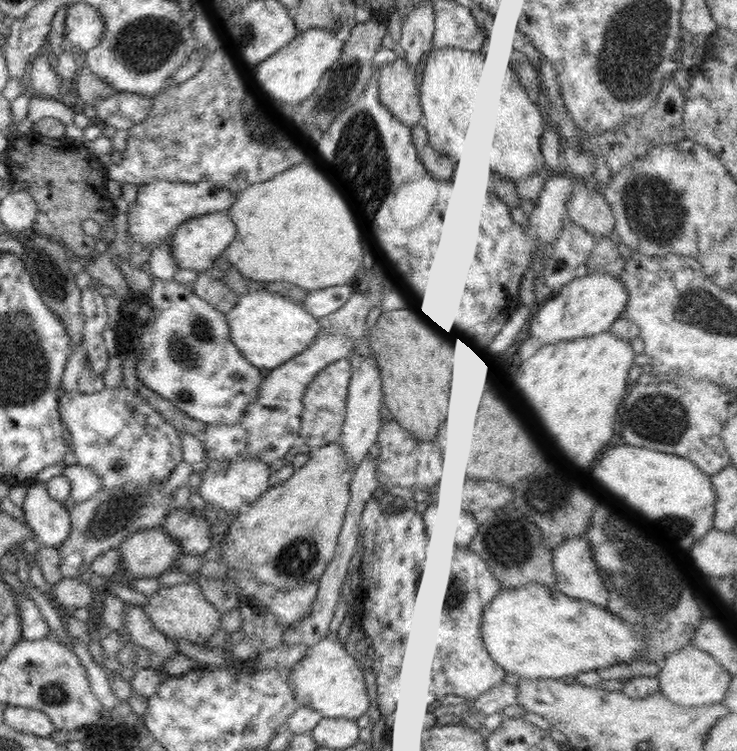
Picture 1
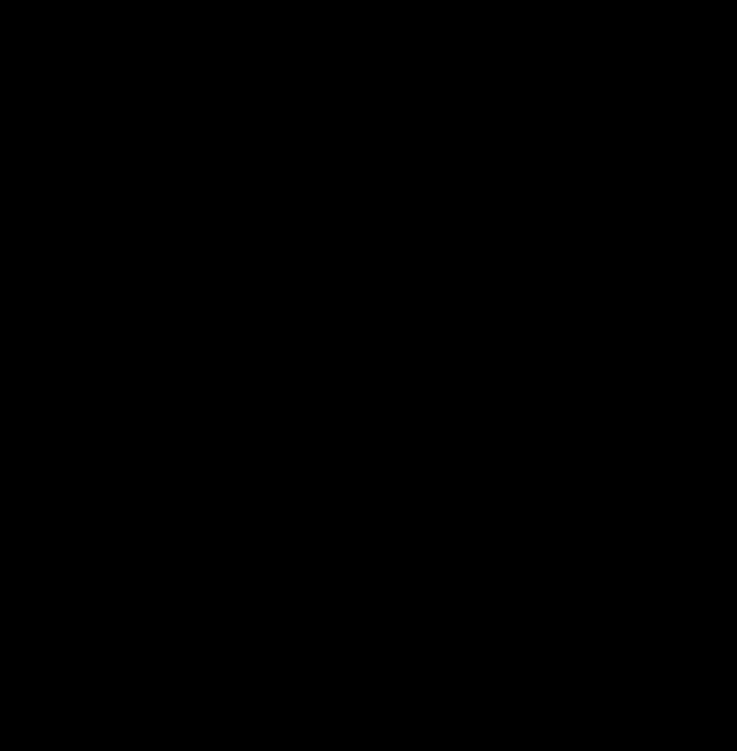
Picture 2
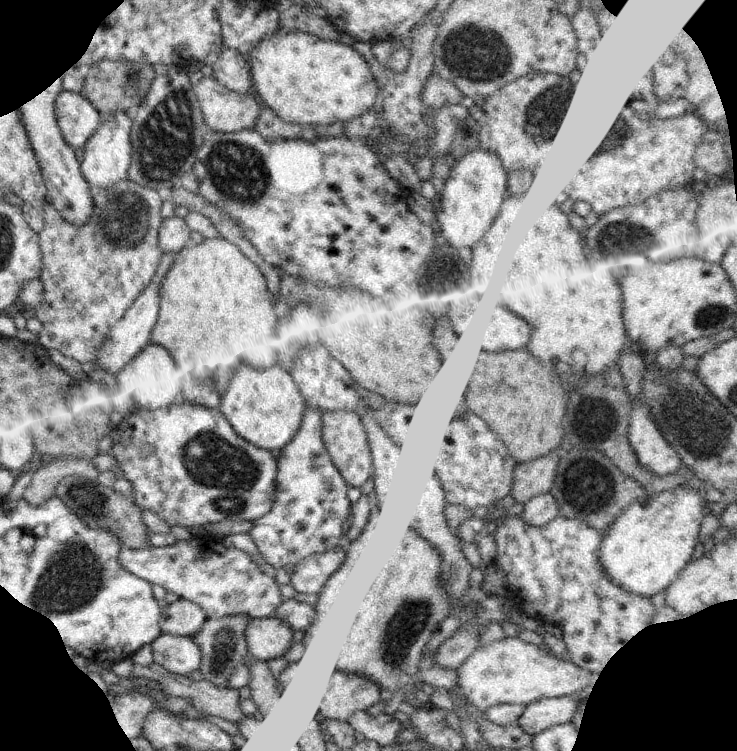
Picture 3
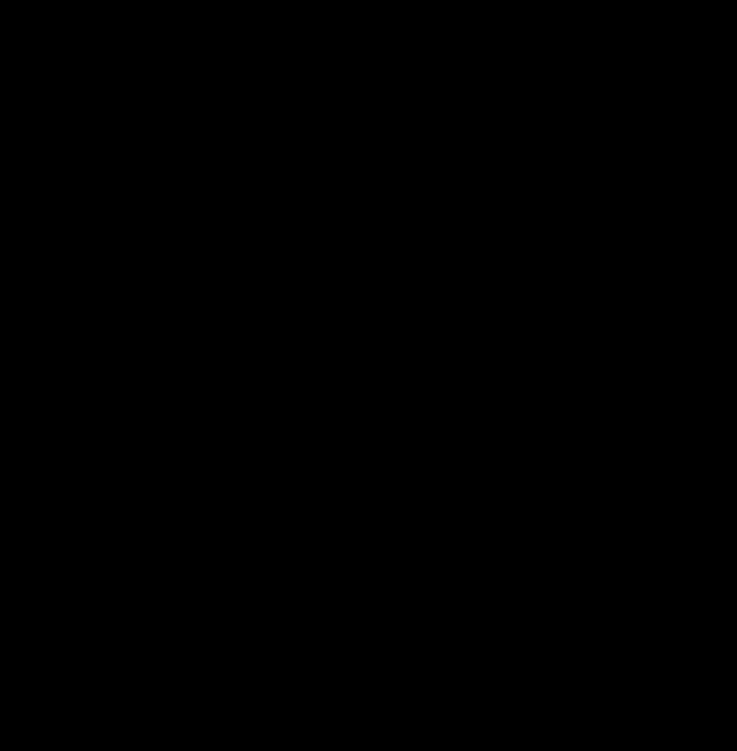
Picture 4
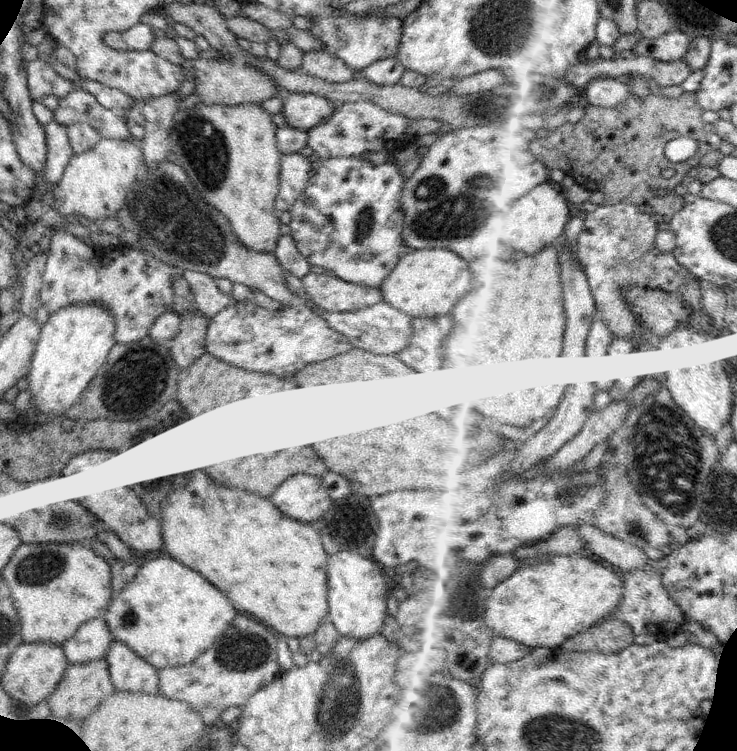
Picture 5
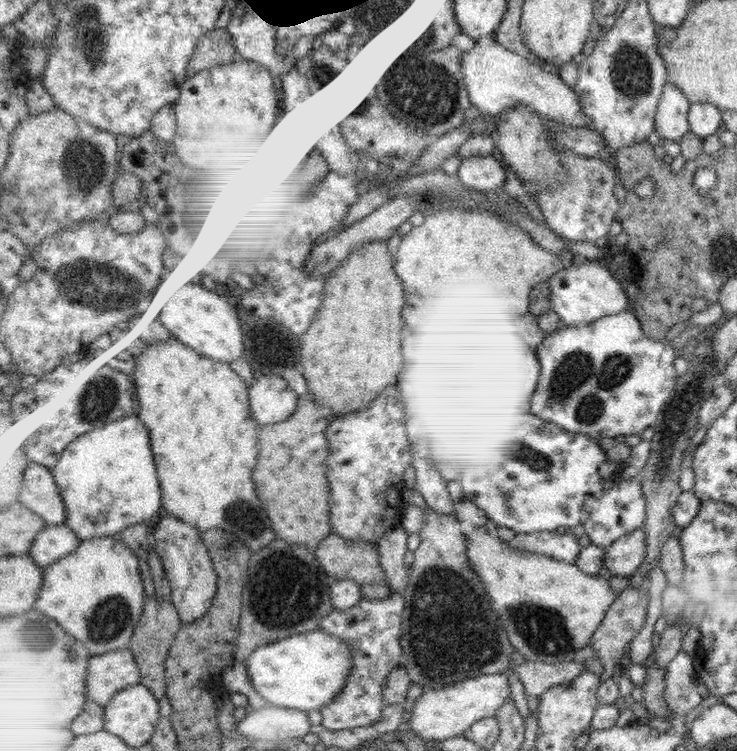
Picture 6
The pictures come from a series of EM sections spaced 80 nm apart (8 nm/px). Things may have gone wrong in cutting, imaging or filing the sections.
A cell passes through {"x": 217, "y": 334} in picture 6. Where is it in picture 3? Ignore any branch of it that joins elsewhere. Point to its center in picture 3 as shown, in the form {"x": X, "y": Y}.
{"x": 474, "y": 194}

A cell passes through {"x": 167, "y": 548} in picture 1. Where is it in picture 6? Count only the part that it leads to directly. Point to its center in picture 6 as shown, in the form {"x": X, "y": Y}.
{"x": 623, "y": 558}

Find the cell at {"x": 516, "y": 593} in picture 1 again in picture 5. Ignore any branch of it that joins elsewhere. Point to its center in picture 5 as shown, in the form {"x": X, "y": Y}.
{"x": 72, "y": 345}

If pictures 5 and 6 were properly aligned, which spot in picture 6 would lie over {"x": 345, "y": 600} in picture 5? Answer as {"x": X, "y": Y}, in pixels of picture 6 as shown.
{"x": 184, "y": 321}

